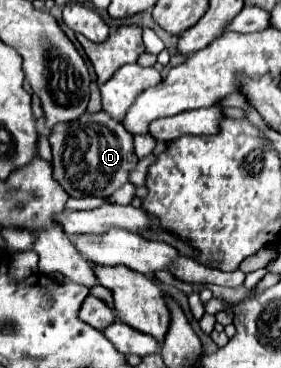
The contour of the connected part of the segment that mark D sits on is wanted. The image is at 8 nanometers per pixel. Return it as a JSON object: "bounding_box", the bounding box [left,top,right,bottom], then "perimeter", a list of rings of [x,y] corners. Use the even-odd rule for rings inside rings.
{"bounding_box":[51,111,137,197],"perimeter":[[[105,111],[99,113],[85,113],[77,123],[61,123],[61,127],[53,127],[51,135],[51,149],[53,149],[53,167],[57,181],[65,187],[65,191],[71,197],[109,197],[113,195],[121,185],[129,181],[129,173],[137,167],[137,155],[133,153],[133,135],[123,127],[123,123],[117,123],[111,119]]]}

